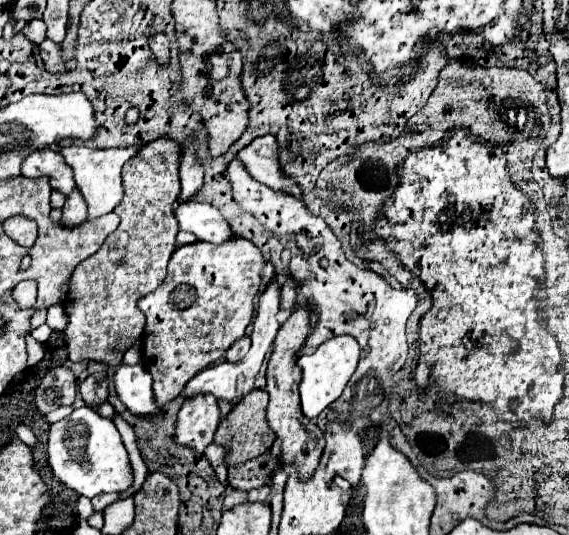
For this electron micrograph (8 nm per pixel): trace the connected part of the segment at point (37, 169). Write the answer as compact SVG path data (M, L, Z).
M50 148L30 152L24 158L24 164L22 164L20 170L28 178L48 176L52 188L60 190L62 194L70 194L74 190L74 186L76 186L72 168L64 162L64 158L58 152L54 152Z

